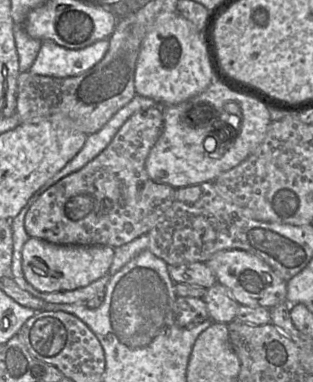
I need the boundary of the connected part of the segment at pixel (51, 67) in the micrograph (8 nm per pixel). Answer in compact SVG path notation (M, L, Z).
M108 39L76 50L61 47L50 40L43 41L28 72L54 78L78 76L101 61L108 47Z

